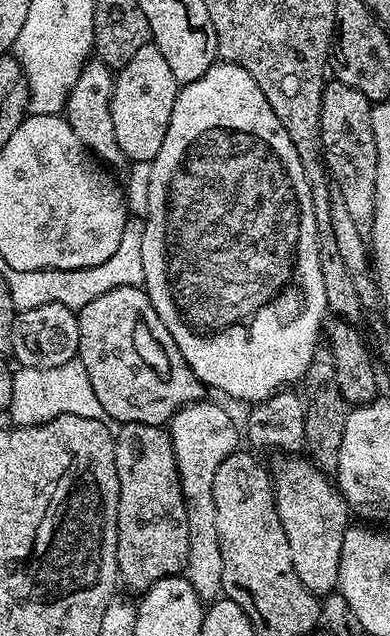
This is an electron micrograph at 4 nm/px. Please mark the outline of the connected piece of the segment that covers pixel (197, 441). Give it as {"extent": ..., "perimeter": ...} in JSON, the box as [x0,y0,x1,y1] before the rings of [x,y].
{"extent":[166,401,242,604],"perimeter":[[[208,401],[183,406],[166,426],[174,448],[188,525],[188,563],[183,573],[204,604],[215,602],[224,588],[222,548],[218,544],[218,511],[214,509],[214,472],[218,472],[218,464],[222,464],[226,456],[236,453],[242,442],[241,427],[240,430],[236,427],[235,420],[218,403]]]}

